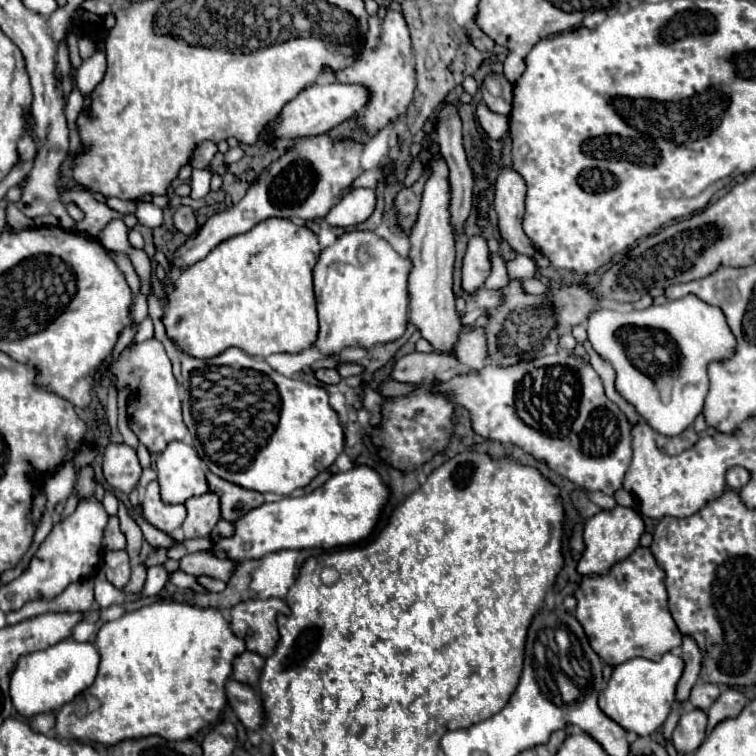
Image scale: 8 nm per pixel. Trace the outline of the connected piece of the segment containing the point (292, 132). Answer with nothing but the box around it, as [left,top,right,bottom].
[273,82,371,138]

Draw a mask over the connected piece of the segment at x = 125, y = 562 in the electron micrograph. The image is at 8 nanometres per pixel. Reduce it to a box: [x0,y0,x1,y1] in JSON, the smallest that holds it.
[101,550,131,590]

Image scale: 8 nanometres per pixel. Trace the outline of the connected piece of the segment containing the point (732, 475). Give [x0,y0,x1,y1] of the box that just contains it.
[727,466,751,490]

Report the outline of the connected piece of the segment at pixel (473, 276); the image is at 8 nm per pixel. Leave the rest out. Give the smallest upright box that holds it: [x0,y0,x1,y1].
[463,236,491,294]

